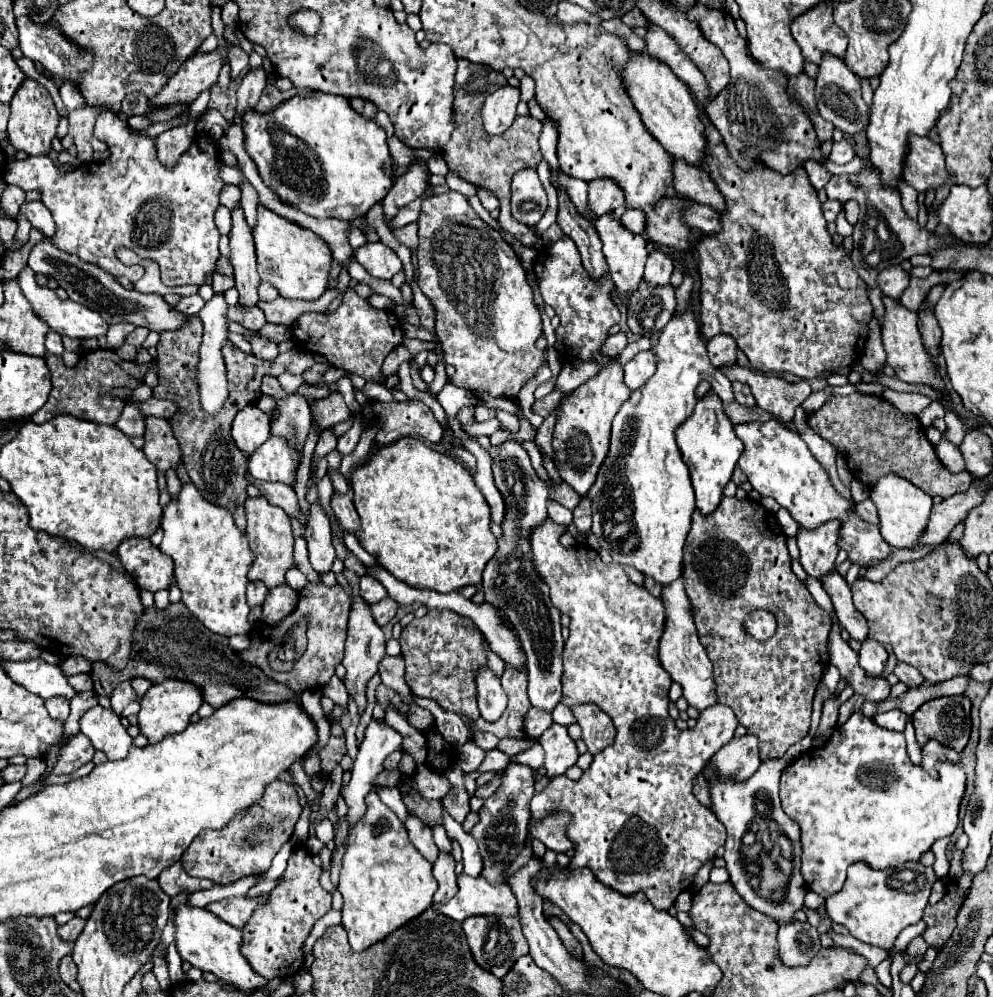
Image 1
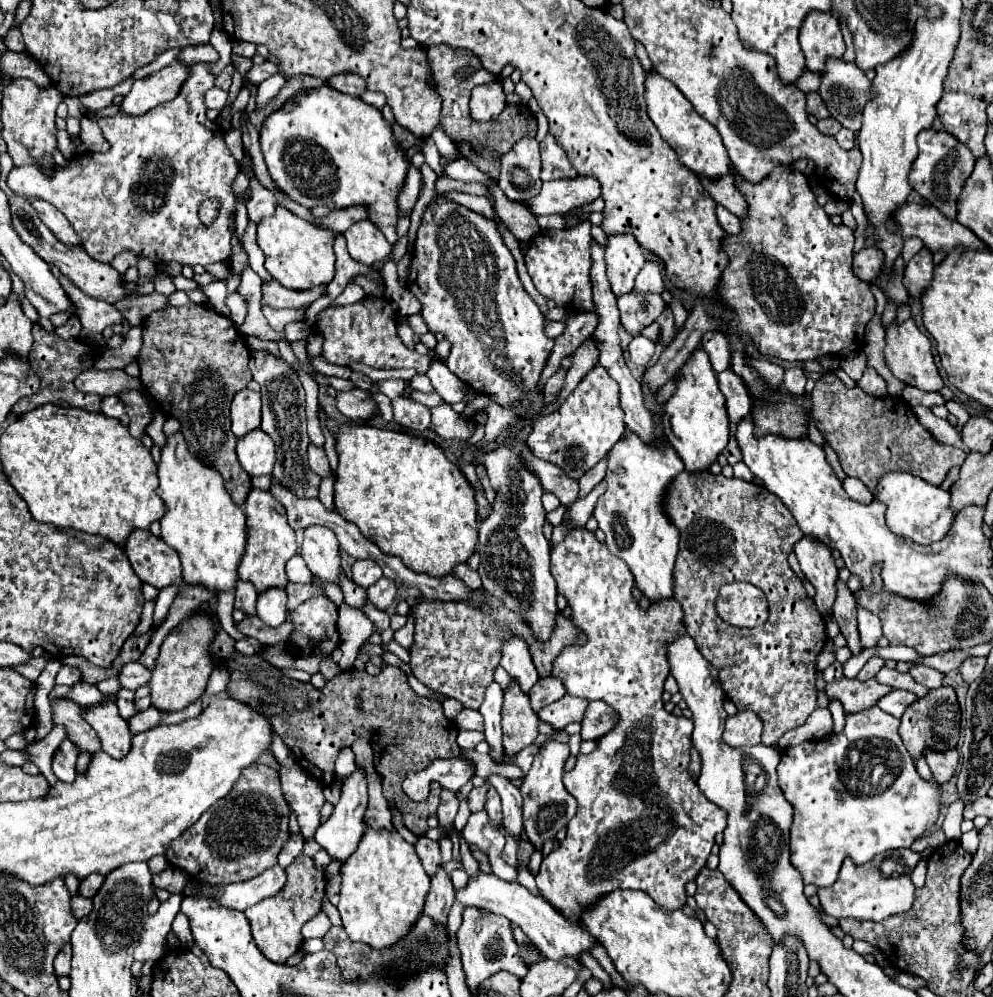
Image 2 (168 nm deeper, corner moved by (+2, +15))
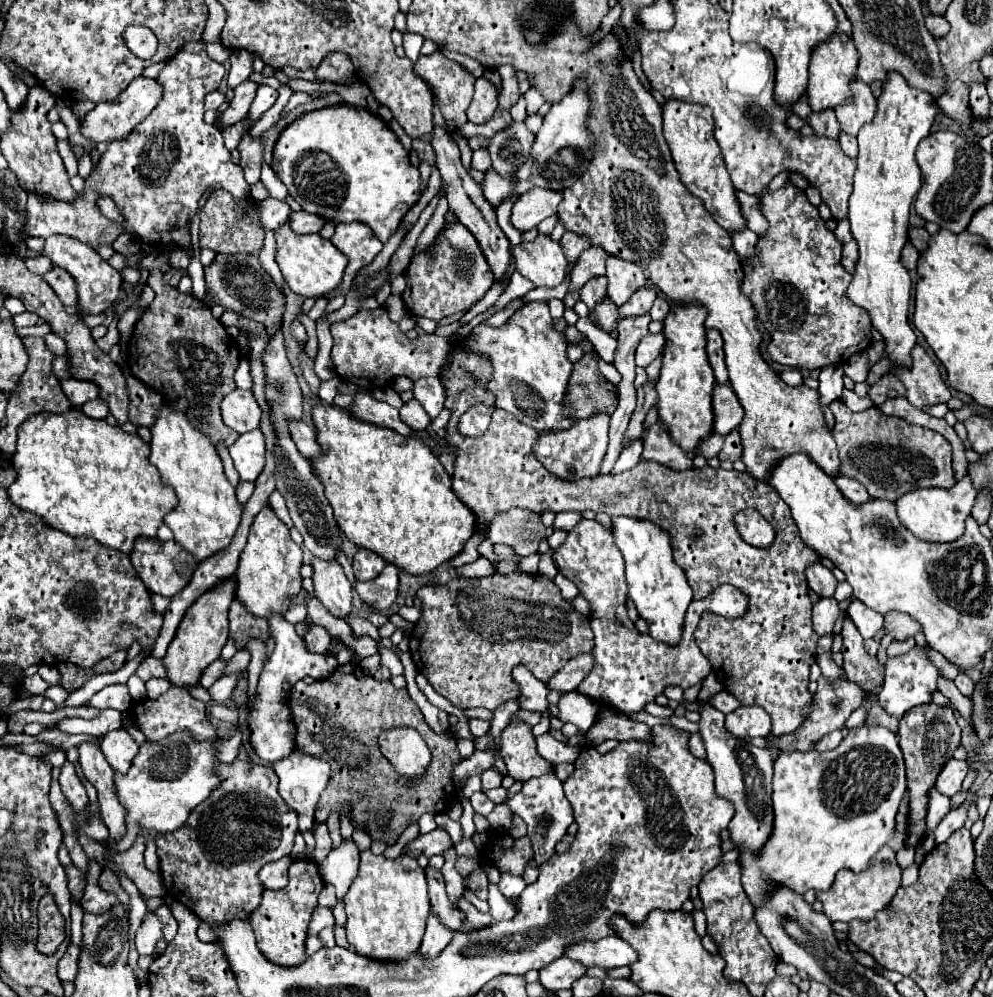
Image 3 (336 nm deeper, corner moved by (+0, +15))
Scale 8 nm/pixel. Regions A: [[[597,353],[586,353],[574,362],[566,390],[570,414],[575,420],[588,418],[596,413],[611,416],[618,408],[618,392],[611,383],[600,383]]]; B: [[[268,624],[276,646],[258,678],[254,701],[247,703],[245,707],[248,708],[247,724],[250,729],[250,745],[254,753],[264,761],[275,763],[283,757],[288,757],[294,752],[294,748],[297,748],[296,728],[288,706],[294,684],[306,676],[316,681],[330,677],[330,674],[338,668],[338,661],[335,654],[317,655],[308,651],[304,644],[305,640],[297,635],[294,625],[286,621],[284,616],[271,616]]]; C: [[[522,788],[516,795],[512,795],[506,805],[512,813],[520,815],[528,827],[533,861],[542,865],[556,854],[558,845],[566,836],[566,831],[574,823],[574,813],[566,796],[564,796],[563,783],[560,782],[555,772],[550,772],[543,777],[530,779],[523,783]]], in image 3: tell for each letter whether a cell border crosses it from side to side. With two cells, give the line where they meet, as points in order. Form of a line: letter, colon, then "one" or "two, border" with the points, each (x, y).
A: one
B: one
C: one

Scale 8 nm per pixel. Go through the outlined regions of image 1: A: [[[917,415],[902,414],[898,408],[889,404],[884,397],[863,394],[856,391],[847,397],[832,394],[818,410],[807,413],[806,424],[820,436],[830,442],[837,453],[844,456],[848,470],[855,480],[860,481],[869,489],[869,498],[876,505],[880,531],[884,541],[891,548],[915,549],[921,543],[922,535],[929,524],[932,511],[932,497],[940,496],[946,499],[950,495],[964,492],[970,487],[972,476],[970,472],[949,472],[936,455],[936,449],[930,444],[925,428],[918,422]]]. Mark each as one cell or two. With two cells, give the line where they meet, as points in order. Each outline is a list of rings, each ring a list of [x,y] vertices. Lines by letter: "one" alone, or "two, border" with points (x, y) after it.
A: two, border (869, 489), (884, 475), (891, 472), (908, 479), (931, 497)

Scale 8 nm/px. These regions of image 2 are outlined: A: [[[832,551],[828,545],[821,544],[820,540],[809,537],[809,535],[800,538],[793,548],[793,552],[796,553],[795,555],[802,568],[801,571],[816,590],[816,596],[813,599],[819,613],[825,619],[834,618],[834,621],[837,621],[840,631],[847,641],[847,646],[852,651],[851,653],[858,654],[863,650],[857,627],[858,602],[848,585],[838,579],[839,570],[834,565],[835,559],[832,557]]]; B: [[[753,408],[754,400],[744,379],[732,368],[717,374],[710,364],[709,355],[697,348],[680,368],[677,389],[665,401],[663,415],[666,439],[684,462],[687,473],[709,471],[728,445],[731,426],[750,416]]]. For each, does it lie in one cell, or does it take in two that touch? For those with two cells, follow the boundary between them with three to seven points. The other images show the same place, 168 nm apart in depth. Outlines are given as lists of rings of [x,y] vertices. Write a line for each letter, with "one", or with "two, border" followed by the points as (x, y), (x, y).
A: two, border (838, 579), (835, 582), (836, 596), (831, 606), (831, 617)
B: two, border (717, 374), (717, 385), (724, 397), (724, 408), (731, 425)

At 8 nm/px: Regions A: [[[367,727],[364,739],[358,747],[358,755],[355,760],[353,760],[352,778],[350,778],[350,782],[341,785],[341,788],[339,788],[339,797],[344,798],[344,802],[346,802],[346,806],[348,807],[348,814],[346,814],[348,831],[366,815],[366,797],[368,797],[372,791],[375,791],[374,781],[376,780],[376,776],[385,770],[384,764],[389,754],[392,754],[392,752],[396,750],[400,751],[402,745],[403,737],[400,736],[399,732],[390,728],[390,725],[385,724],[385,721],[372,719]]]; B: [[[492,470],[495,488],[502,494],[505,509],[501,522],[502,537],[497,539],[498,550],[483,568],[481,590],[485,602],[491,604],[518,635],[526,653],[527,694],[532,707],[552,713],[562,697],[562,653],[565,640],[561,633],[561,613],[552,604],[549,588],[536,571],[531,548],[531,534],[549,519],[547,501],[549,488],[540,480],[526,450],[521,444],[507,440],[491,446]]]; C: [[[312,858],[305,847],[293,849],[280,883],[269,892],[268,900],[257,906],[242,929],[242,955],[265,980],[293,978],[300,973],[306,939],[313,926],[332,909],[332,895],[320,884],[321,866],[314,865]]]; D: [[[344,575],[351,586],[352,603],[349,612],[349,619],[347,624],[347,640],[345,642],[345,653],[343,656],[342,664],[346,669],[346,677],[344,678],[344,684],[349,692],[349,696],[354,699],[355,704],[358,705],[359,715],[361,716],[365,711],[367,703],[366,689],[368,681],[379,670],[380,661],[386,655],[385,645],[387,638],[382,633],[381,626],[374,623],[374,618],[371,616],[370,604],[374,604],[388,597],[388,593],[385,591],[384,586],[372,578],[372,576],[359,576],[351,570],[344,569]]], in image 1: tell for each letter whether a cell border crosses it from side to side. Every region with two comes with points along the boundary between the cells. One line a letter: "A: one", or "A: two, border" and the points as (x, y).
A: one
B: one
C: one
D: two, border (359, 578), (358, 594), (368, 605)

